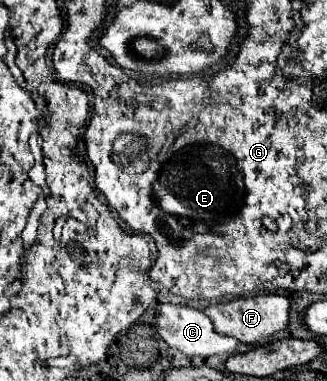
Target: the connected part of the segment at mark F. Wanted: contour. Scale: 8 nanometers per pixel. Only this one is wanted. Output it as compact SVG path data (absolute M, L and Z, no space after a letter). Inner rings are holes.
M263 293L255 297L241 297L229 303L209 305L205 313L211 317L215 329L225 335L241 339L241 343L259 343L265 337L271 337L283 331L289 325L289 299L277 293Z

